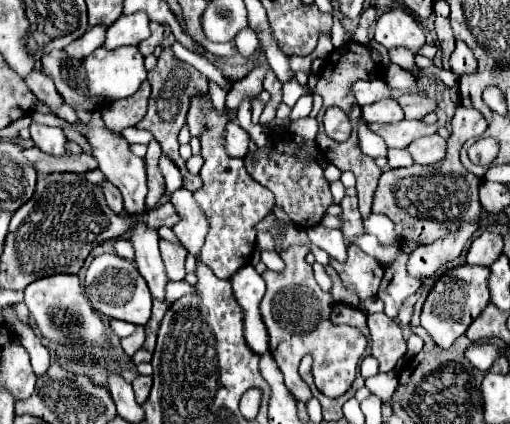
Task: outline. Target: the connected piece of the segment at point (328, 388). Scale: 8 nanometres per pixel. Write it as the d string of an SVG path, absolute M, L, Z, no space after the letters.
M292 246L280 256L286 262L284 272L266 270L262 274L266 282L266 294L260 302L260 314L270 334L270 354L284 374L284 384L302 402L310 400L310 388L298 374L298 364L304 354L314 356L314 382L318 390L330 398L342 396L354 382L358 360L366 350L366 338L360 330L350 326L336 326L330 322L332 294L322 292L314 280L312 266L304 260L310 250L306 246Z

